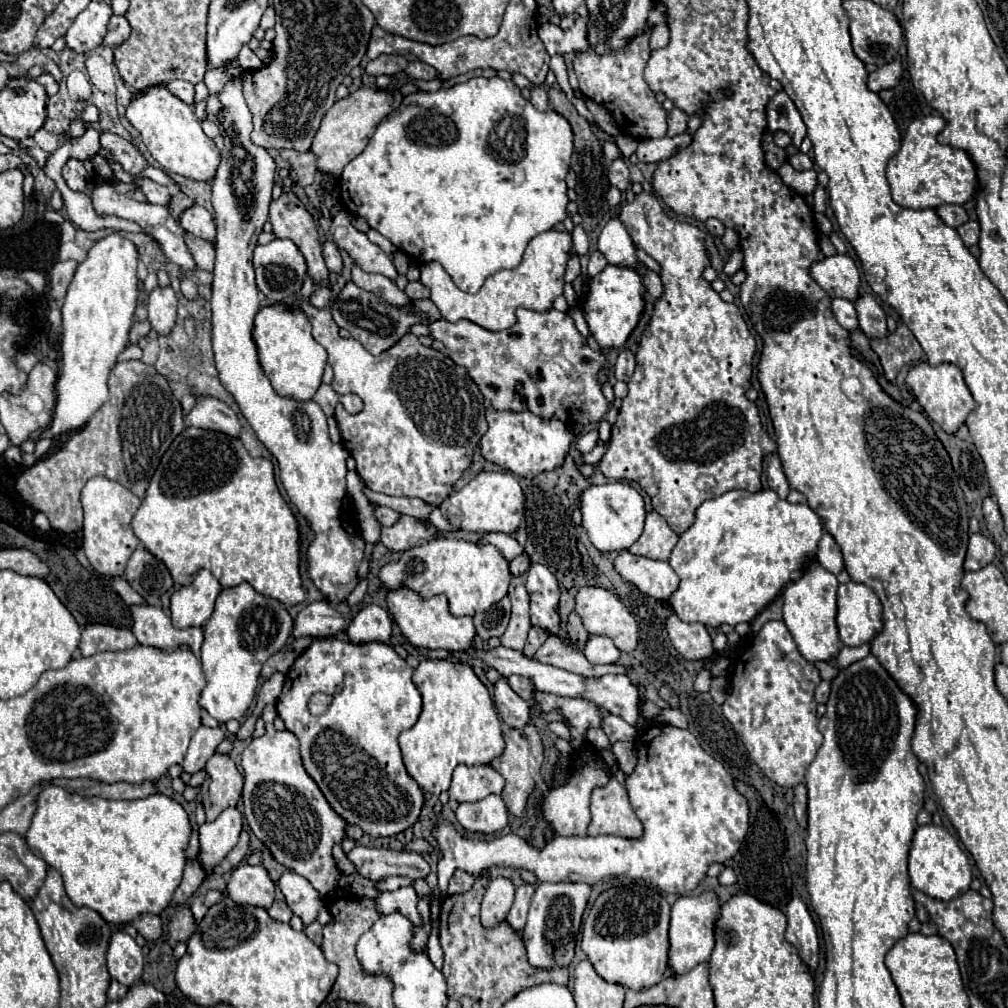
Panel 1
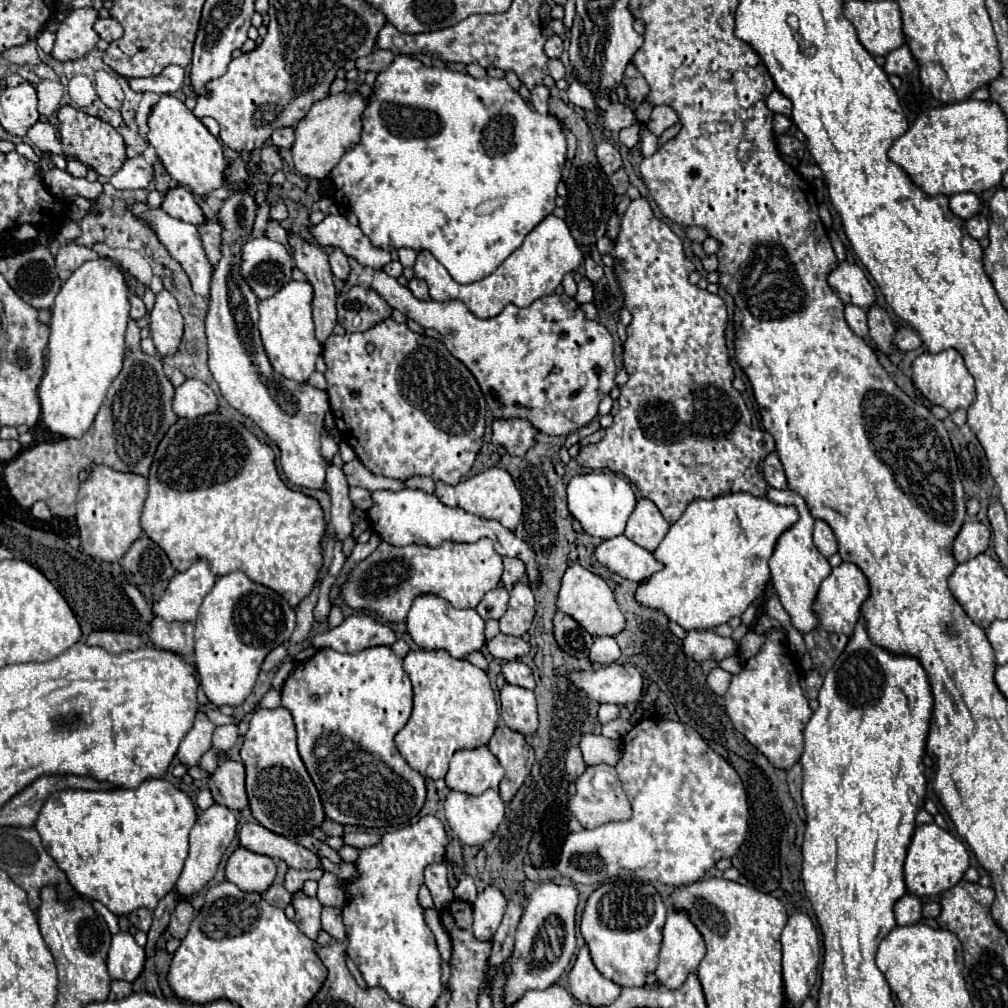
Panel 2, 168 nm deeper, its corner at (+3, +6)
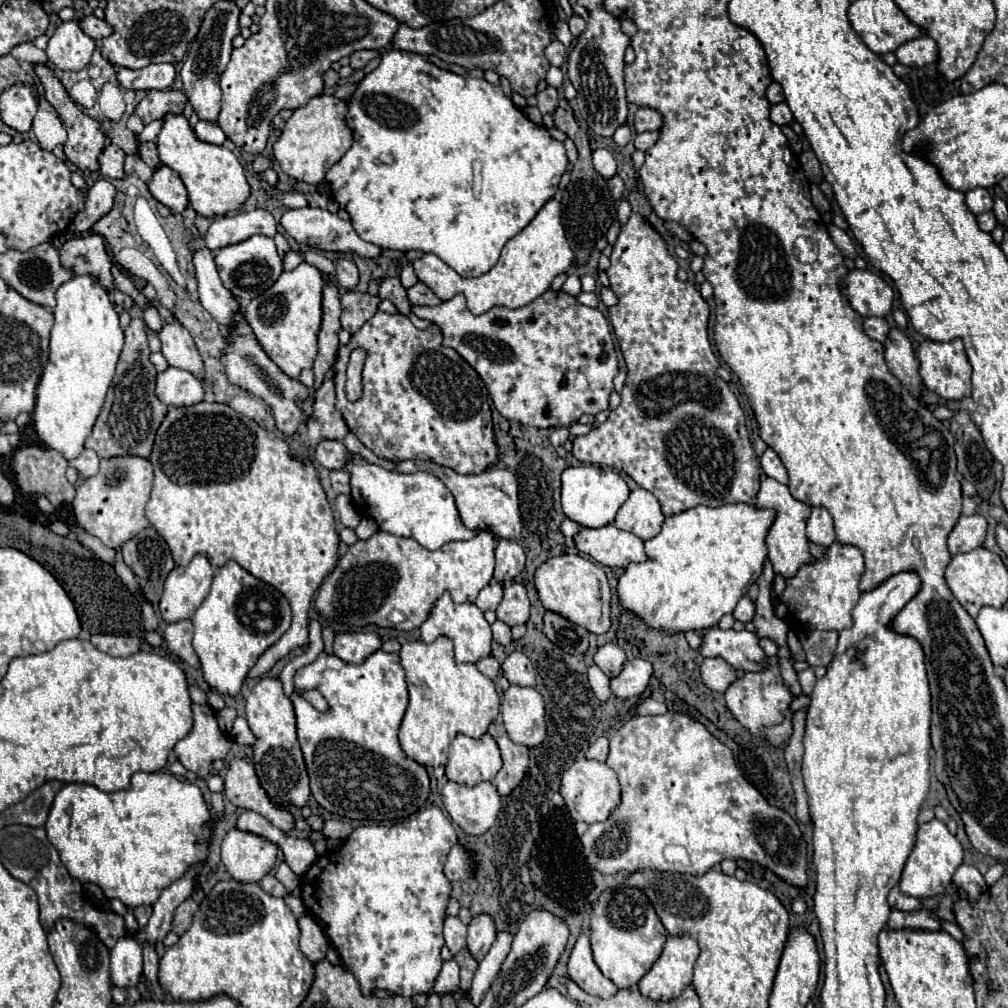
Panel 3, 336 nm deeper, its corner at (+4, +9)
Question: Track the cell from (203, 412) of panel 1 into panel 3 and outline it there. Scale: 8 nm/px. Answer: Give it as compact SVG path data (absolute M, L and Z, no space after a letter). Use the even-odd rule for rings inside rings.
M170 366L156 374L156 396L168 406L192 406L204 400L204 388L190 372Z

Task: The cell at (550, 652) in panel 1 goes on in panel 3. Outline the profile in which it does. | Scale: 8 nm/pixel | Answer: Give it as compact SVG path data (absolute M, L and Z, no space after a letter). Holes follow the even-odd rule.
M496 620L496 622L492 624L492 634L494 634L494 640L500 642L500 644L510 644L510 640L512 640L512 636L510 636L510 626L506 626L506 624L500 622L500 620Z

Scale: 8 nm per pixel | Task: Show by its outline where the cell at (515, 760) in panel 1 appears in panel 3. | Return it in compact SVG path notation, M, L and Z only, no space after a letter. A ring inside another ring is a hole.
M500 720L492 722L488 732L496 740L496 744L502 752L502 760L504 760L504 766L500 768L500 772L494 778L494 784L496 784L500 796L508 796L522 782L522 778L528 770L528 748L514 744L508 738Z

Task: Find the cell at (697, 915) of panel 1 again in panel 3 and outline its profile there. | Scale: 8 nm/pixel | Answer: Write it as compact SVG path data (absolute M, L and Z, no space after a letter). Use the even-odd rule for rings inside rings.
M668 936L662 956L638 982L638 992L654 1002L668 1002L678 998L692 982L692 970L698 954L700 948L690 936Z

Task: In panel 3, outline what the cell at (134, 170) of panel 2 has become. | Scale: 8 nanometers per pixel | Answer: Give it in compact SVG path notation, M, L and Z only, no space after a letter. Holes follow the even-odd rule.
M108 144L102 154L98 156L98 164L100 164L100 172L104 176L108 176L110 180L120 180L124 178L122 172L122 164L124 164L124 152L116 146L116 144Z

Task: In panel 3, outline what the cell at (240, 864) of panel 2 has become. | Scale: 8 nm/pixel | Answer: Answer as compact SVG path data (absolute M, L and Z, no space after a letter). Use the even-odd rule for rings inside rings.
M232 828L222 840L222 862L234 880L260 882L274 866L278 846L258 834Z

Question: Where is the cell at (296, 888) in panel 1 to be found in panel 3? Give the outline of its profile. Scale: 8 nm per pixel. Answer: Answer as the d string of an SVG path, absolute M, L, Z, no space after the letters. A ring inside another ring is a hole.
M304 914L298 920L298 926L300 926L300 950L304 952L304 956L312 964L324 960L328 952L328 940L322 926L310 914Z

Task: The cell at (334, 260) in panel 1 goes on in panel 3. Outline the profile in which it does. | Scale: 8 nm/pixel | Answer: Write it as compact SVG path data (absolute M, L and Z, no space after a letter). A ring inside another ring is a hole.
M338 260L336 264L336 280L340 286L354 290L358 284L358 268L352 260Z

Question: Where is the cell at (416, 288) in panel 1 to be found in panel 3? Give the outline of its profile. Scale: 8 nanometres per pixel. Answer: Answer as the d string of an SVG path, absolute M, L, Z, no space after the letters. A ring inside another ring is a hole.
M422 282L414 284L414 286L408 288L406 292L408 292L410 304L414 304L414 306L436 306L436 304L442 302L442 300L440 300L426 284L422 284Z

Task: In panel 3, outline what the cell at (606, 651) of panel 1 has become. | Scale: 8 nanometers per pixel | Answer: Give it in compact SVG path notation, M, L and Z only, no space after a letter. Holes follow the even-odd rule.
M604 644L598 648L594 656L594 664L608 676L614 678L622 672L622 666L626 662L626 654L618 644Z

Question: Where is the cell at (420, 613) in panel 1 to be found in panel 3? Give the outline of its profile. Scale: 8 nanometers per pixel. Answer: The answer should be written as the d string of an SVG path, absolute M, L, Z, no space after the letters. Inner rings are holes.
M444 592L440 600L434 604L432 616L420 626L420 636L424 642L434 642L438 636L448 636L456 644L456 662L470 662L476 664L480 658L490 656L492 648L492 632L490 624L484 620L484 612L476 608L476 604L454 604L450 594Z

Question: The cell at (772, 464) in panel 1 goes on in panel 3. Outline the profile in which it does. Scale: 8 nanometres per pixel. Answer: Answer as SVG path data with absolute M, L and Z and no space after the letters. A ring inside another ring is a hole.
M766 448L766 452L760 458L760 464L762 464L762 470L766 472L766 476L772 476L774 480L780 480L782 484L788 484L786 468L784 468L782 460L778 458L778 454L772 448Z

